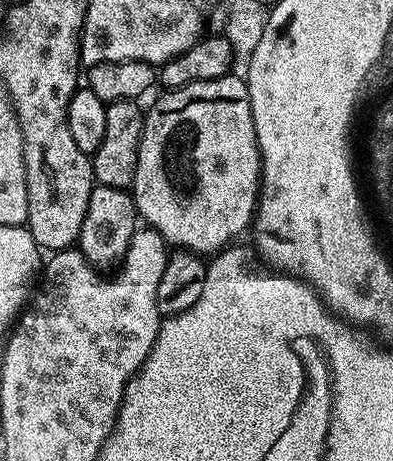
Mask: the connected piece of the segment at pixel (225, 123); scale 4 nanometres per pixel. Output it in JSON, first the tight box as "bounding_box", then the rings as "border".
{"bounding_box":[132,76,262,256],"border":[[[227,76],[216,80],[204,80],[196,84],[188,84],[179,90],[163,93],[163,98],[151,110],[147,109],[142,124],[142,139],[140,152],[136,164],[136,176],[132,193],[134,206],[138,210],[138,217],[149,229],[154,230],[166,241],[167,247],[177,248],[182,252],[189,252],[197,256],[213,256],[219,250],[225,250],[242,233],[251,229],[254,215],[258,209],[258,196],[260,193],[260,179],[262,177],[262,153],[258,147],[256,128],[252,120],[252,104],[248,96],[248,88],[241,77]]]}

